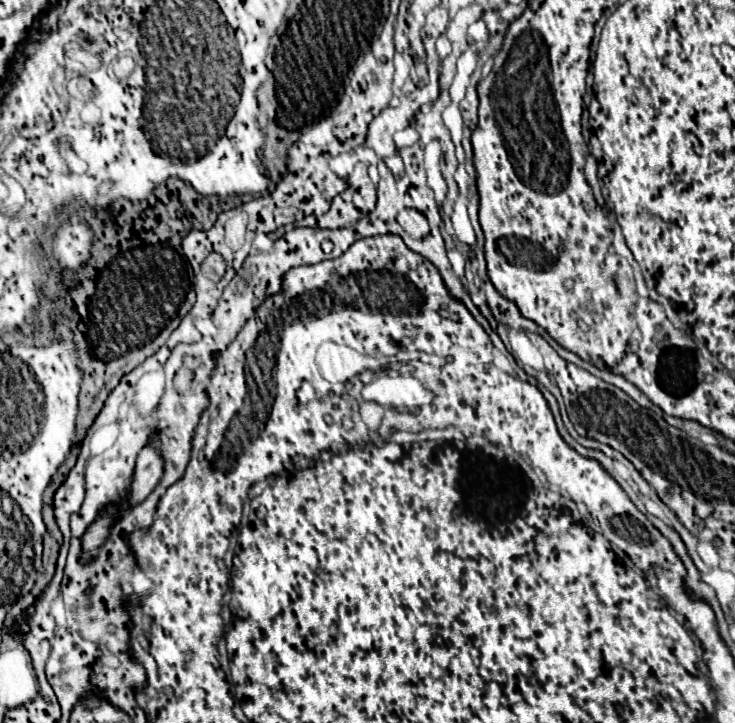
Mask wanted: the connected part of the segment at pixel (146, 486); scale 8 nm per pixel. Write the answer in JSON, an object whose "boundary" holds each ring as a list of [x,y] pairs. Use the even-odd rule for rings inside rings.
{"boundary":[[[150,440],[150,444],[142,448],[142,452],[138,454],[138,460],[136,460],[136,474],[134,474],[134,482],[132,482],[130,502],[134,502],[134,504],[142,502],[156,488],[162,474],[164,474],[162,452]]]}

